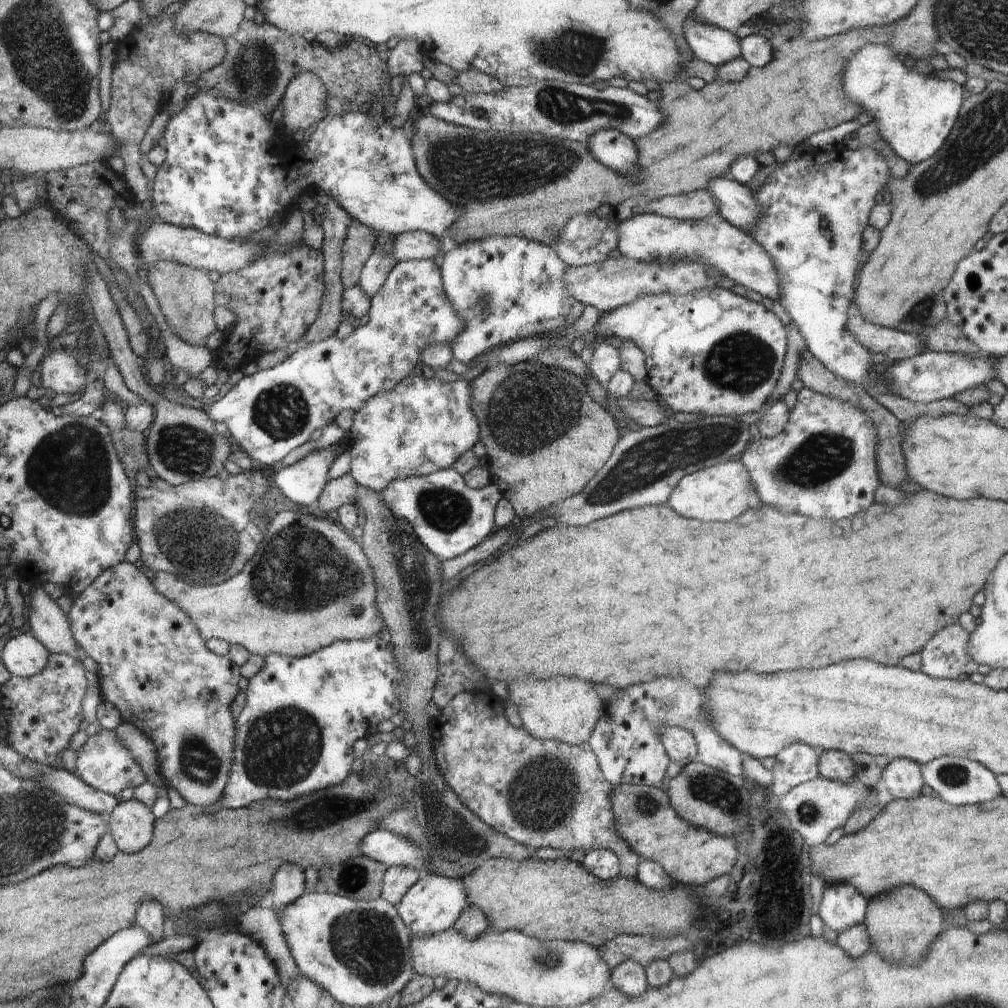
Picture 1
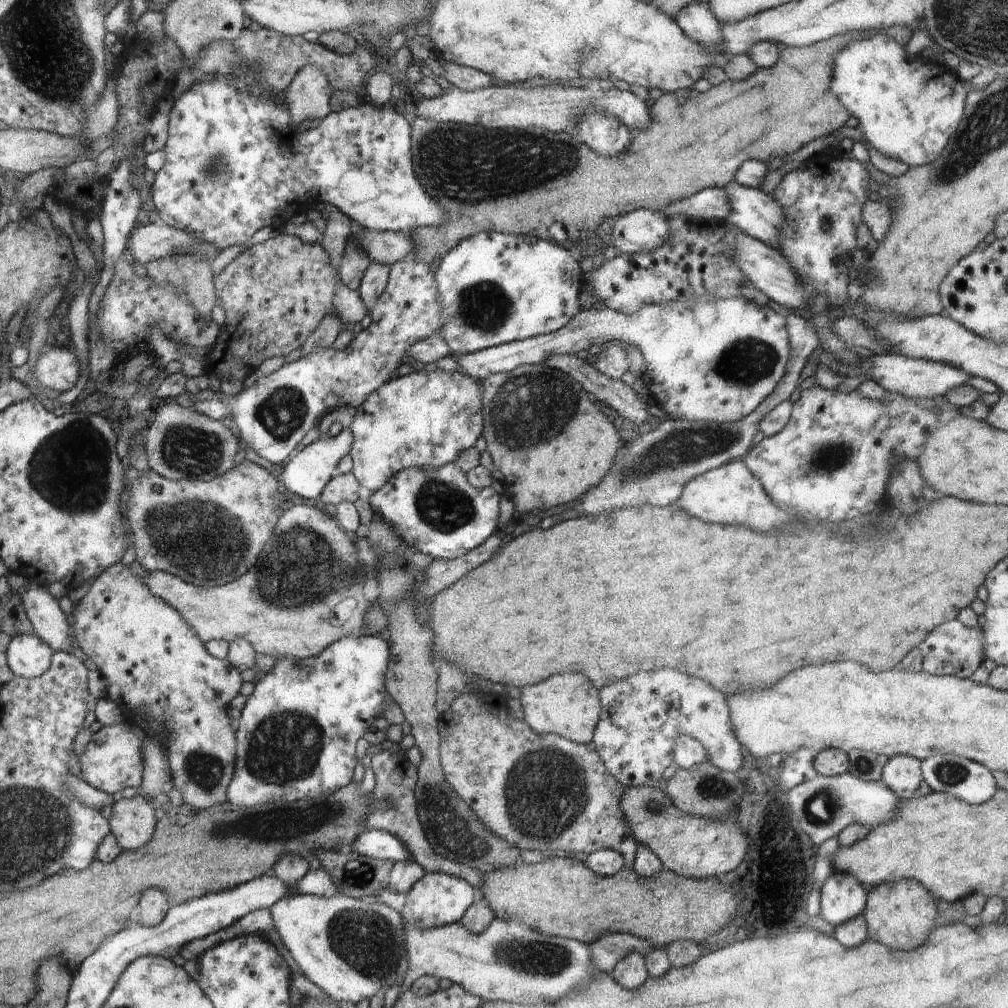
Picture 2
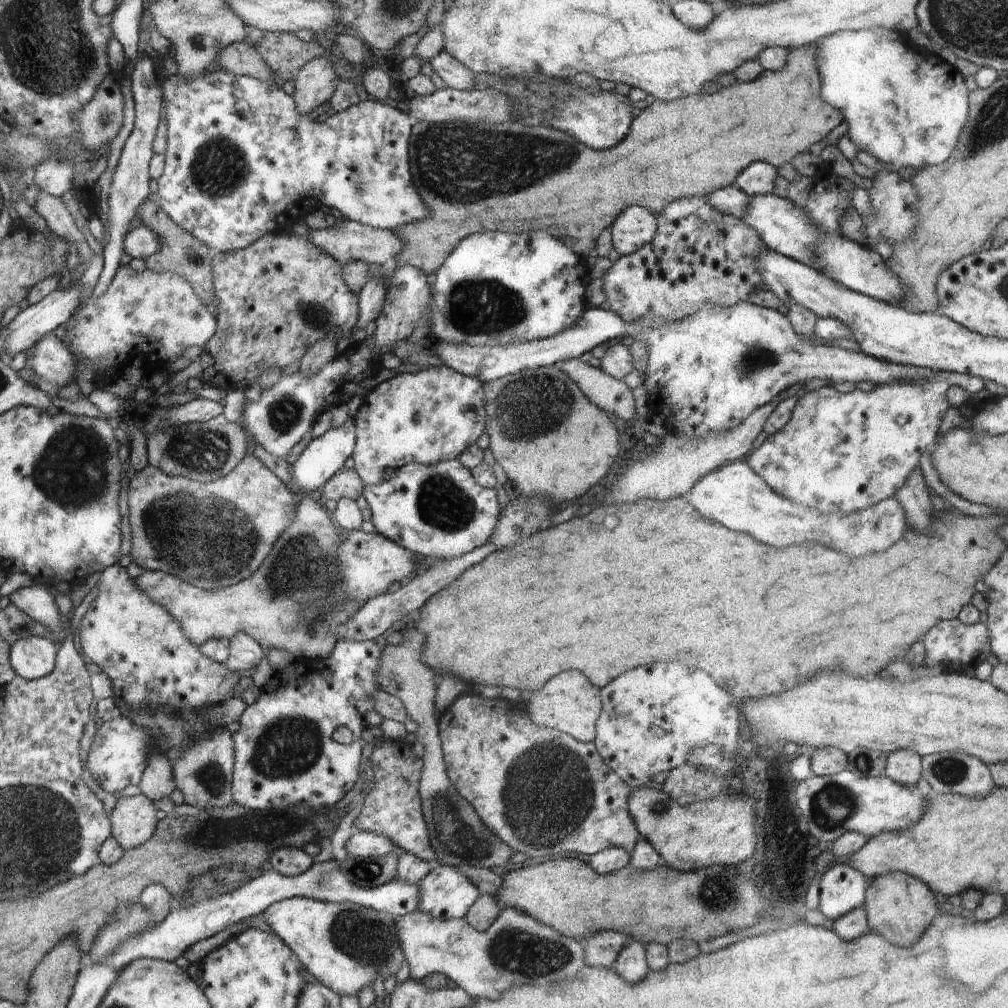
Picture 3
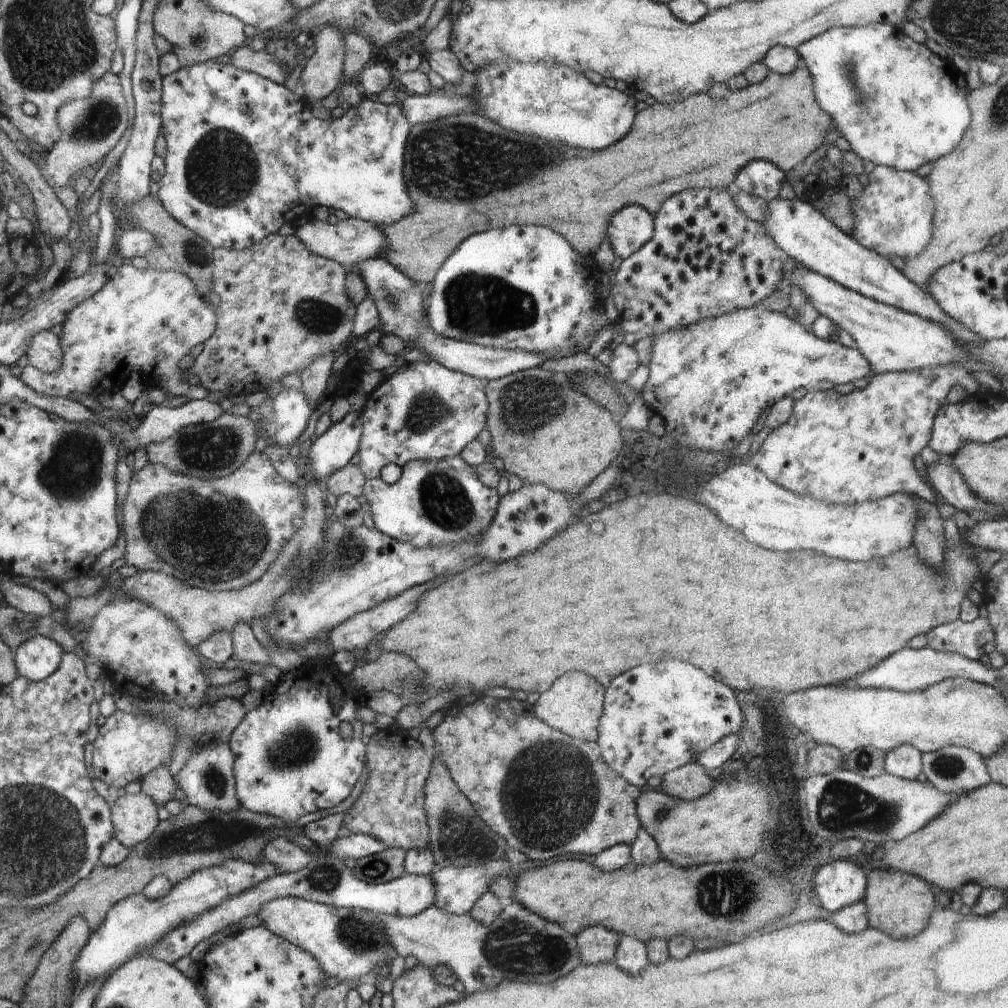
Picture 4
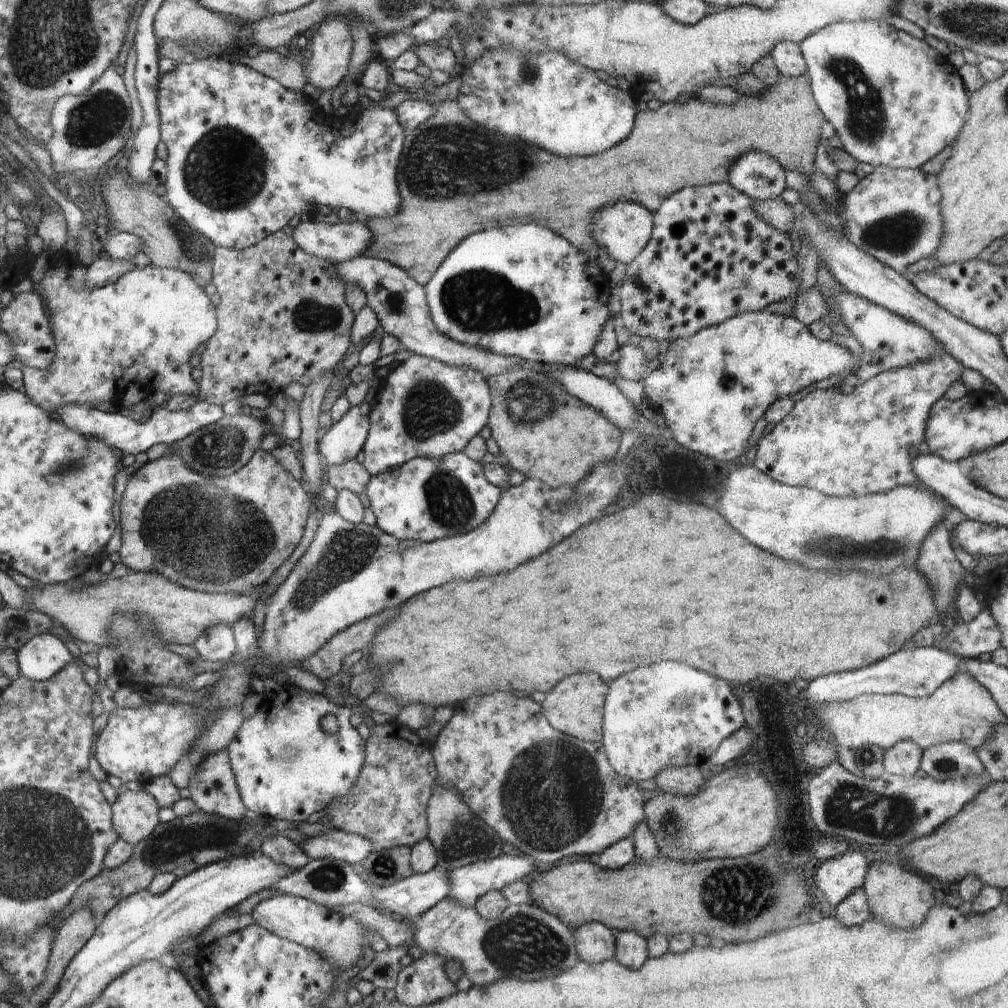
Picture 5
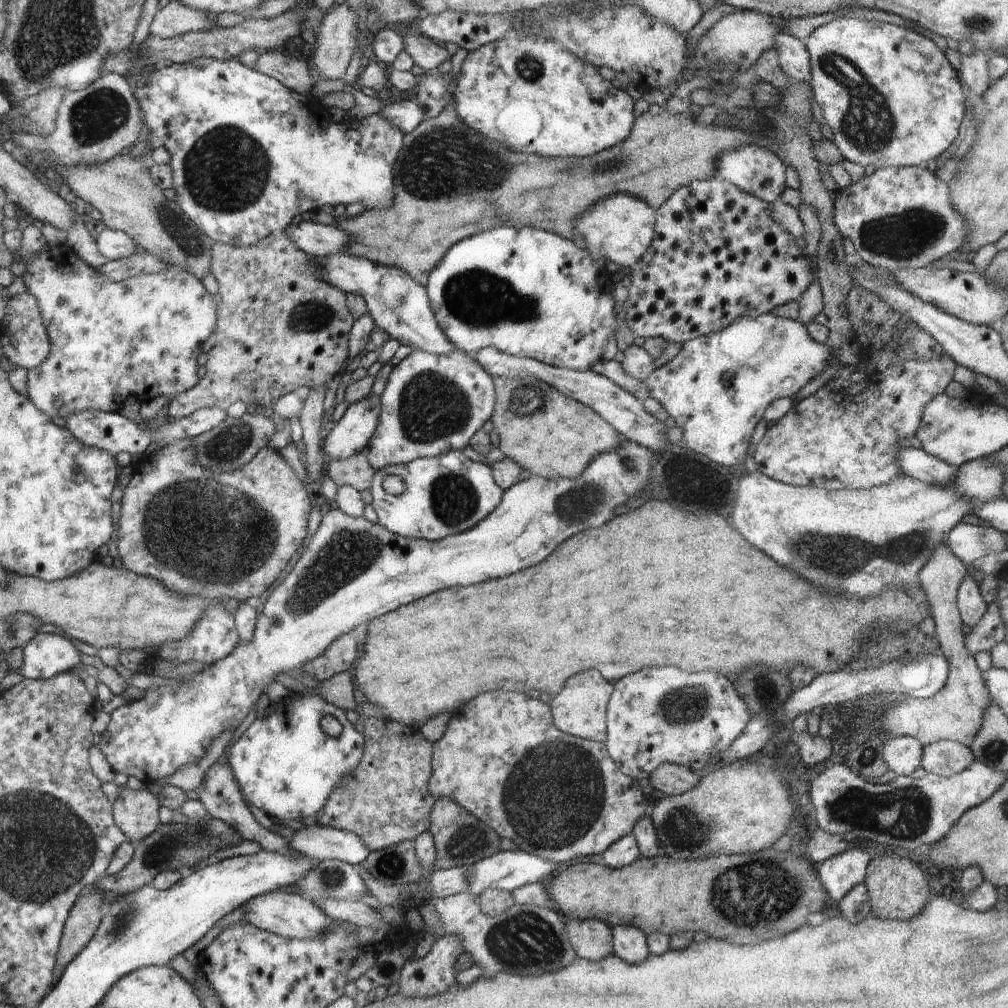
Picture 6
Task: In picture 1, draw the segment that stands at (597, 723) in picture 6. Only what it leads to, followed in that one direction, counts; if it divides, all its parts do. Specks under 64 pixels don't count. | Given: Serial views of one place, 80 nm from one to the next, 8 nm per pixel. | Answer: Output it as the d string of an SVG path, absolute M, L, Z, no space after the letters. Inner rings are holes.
M553 677L545 681L533 678L520 680L518 678L510 684L510 696L507 700L516 704L523 722L522 727L532 736L540 740L557 740L571 745L581 745L589 742L604 707L593 684L590 681L577 679L576 677Z

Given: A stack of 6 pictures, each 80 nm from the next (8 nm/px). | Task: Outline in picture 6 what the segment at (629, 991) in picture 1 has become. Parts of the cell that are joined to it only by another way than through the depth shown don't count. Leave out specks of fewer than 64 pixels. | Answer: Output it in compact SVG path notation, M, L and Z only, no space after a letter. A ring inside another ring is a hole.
M618 925L613 929L613 953L630 964L644 962L648 955L649 946L647 935L632 925Z

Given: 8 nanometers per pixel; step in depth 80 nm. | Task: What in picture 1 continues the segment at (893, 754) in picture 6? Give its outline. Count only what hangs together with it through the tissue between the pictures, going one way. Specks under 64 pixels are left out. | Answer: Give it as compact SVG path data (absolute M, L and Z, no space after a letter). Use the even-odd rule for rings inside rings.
M907 758L892 759L882 771L881 779L895 799L908 800L920 795L925 784L921 766Z

